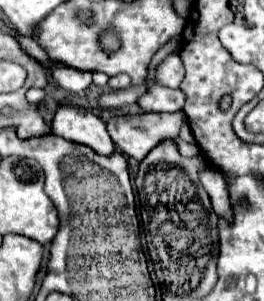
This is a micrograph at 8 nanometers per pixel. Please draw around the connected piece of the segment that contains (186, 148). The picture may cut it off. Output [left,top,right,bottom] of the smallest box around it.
[174,136,200,157]

